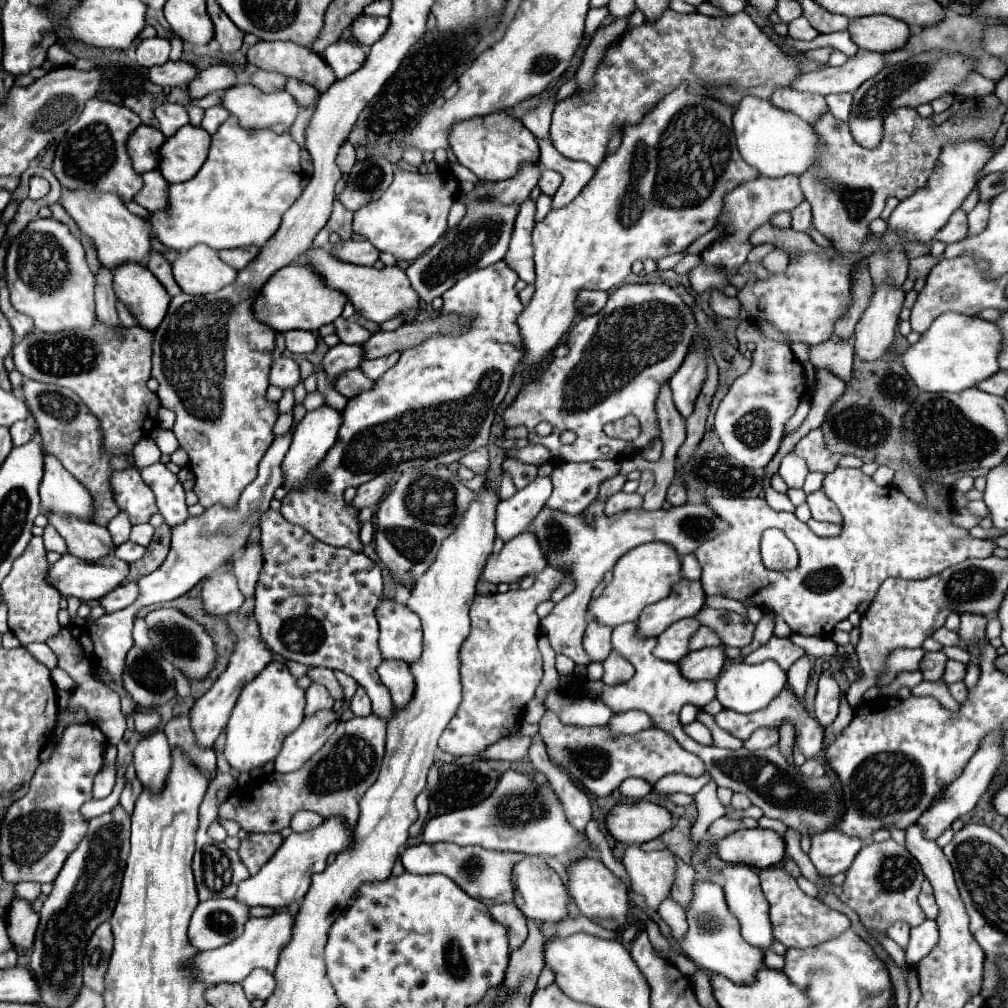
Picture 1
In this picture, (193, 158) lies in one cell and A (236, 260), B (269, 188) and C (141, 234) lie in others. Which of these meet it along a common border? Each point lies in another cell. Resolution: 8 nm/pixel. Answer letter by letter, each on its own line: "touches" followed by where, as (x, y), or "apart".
A: apart
B: touches (200, 168)
C: apart

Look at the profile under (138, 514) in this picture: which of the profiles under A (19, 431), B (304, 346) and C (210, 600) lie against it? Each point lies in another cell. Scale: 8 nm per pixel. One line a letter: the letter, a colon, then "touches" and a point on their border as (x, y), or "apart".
A: apart
B: apart
C: apart

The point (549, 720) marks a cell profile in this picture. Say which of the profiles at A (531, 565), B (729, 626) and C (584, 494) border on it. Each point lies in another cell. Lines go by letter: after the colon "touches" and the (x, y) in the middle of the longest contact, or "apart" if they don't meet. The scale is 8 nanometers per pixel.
A: apart
B: apart
C: apart

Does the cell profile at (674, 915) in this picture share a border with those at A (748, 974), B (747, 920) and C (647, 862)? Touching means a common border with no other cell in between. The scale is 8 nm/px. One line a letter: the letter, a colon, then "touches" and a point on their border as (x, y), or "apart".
A: touches (688, 926)
B: apart
C: touches (663, 901)

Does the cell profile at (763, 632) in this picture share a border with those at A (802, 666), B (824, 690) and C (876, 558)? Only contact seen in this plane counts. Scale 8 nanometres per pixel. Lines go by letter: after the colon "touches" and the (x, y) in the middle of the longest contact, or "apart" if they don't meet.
A: apart
B: apart
C: touches (769, 609)

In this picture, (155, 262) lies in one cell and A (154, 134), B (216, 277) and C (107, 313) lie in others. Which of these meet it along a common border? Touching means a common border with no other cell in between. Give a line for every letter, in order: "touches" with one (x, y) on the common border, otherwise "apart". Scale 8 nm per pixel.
A: apart
B: touches (175, 279)
C: apart

